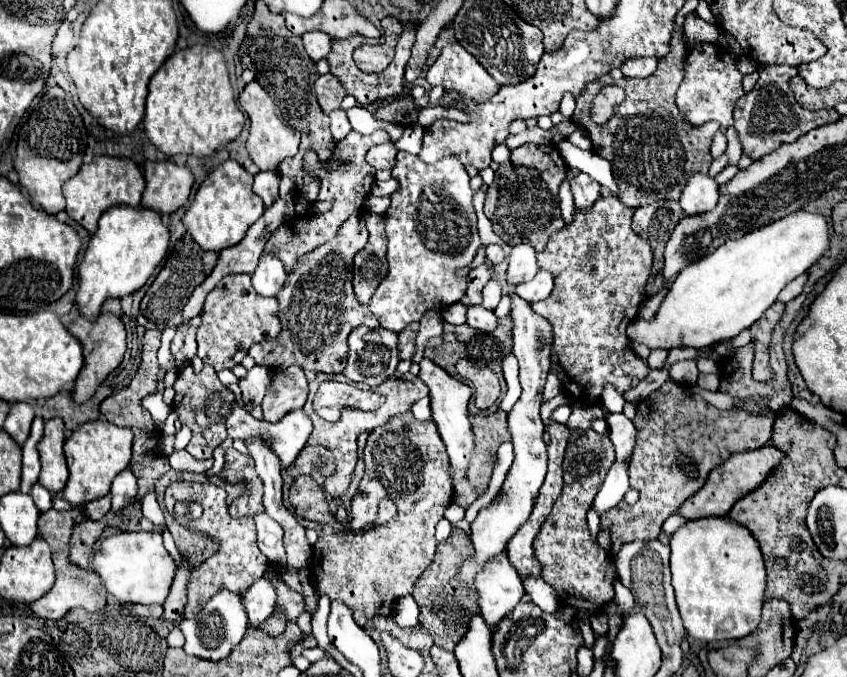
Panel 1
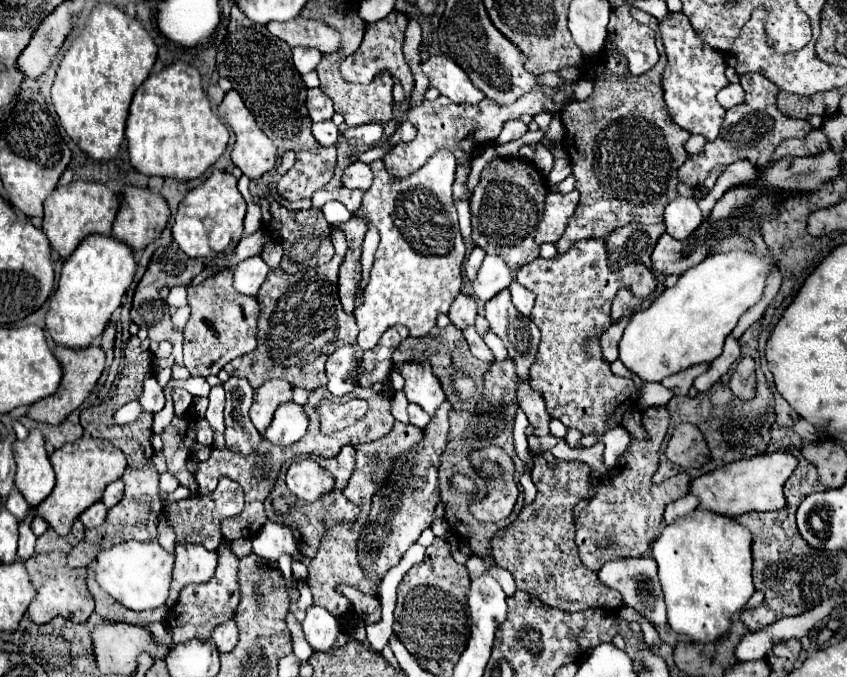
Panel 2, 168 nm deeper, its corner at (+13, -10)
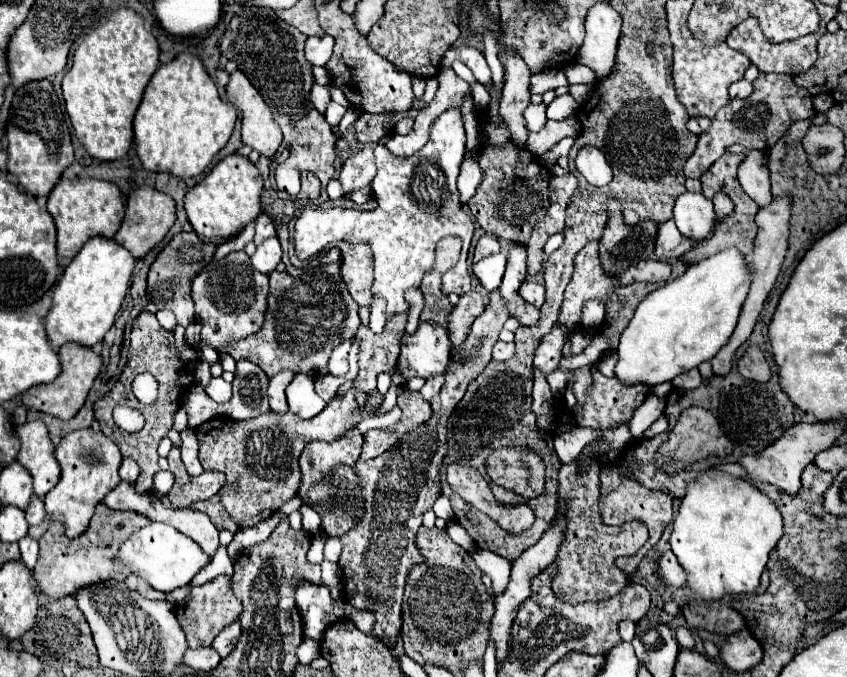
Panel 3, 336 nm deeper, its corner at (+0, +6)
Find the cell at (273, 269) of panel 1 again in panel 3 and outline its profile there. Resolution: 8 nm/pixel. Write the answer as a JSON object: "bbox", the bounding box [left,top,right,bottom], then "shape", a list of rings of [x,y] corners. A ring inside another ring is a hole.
{"bbox":[251,236,281,274],"shape":[[[273,236],[269,240],[265,240],[263,244],[257,246],[257,252],[251,256],[251,264],[257,272],[269,274],[277,268],[277,264],[281,262],[281,244],[279,238]]]}

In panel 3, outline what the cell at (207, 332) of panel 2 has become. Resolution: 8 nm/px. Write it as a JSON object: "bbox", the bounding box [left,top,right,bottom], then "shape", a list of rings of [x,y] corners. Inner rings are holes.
{"bbox":[193,252,269,348],"shape":[[[231,252],[217,264],[203,270],[193,280],[193,302],[195,302],[195,322],[201,324],[201,340],[213,348],[225,348],[233,340],[243,340],[263,326],[263,316],[267,308],[269,278],[253,270],[249,256],[241,252]]]}

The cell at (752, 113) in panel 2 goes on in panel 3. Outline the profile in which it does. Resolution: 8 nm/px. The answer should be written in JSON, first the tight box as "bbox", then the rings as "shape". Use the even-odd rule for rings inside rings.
{"bbox":[683,72,815,178],"shape":[[[761,72],[753,88],[755,90],[751,96],[729,100],[729,104],[721,108],[713,118],[711,128],[699,136],[693,156],[689,156],[689,160],[683,166],[687,178],[699,178],[705,170],[709,170],[709,166],[723,156],[729,144],[741,144],[747,146],[747,150],[769,150],[793,122],[811,118],[815,114],[811,94],[805,88],[797,86],[787,74]]]}

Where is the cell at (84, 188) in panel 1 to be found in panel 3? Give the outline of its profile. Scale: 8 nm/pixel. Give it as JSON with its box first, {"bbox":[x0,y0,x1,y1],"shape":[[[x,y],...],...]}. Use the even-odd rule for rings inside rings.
{"bbox":[47,178,125,260],"shape":[[[61,178],[53,192],[49,194],[47,210],[57,226],[57,254],[63,260],[71,260],[89,238],[97,234],[115,236],[125,214],[125,198],[119,186],[107,180]]]}

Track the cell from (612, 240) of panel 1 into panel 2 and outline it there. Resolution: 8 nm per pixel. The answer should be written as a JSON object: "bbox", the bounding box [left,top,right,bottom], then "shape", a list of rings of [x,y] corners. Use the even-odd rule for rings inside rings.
{"bbox":[518,240,656,434],"shape":[[[582,240],[576,248],[570,248],[564,256],[556,256],[552,260],[536,258],[530,264],[518,268],[518,278],[522,286],[526,286],[536,296],[536,304],[530,320],[540,328],[540,346],[536,360],[530,368],[530,384],[544,394],[546,410],[552,418],[558,418],[564,426],[576,428],[582,434],[606,434],[610,428],[622,422],[622,414],[636,404],[636,386],[630,378],[618,378],[610,372],[610,364],[602,360],[600,354],[600,334],[610,328],[610,306],[620,288],[632,290],[636,298],[646,298],[656,288],[656,278],[646,266],[628,264],[616,272],[608,268],[606,244],[600,240]]]}

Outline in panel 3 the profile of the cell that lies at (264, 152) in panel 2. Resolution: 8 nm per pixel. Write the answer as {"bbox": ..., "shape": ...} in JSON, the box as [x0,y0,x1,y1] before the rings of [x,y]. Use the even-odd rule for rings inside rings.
{"bbox":[227,70,281,158],"shape":[[[239,70],[231,74],[231,82],[227,84],[227,100],[243,114],[243,144],[251,146],[261,156],[273,158],[281,146],[281,128],[275,124],[269,106],[263,102],[261,94]]]}

